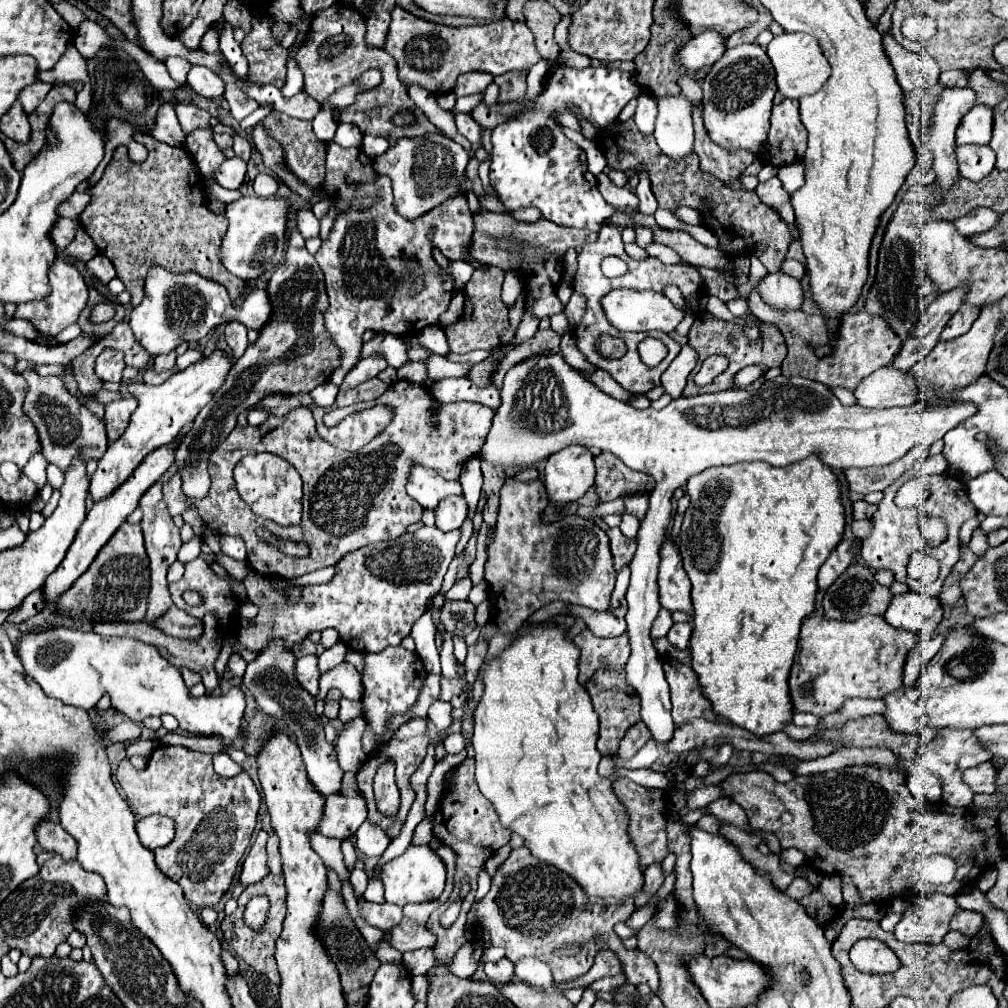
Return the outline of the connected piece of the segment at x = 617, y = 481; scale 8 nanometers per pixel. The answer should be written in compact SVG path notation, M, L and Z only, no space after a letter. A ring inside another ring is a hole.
M600 453L594 461L596 461L596 493L602 501L616 499L624 493L650 493L656 485L650 475L628 469L612 453Z

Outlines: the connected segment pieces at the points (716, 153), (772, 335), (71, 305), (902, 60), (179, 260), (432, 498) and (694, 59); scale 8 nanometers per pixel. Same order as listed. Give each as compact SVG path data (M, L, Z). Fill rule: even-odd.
M702 105L694 107L692 117L694 117L694 153L700 159L700 169L710 175L716 175L716 179L720 179L726 185L740 179L742 171L754 161L754 155L750 155L748 151L730 153L712 143L702 123Z
M708 311L698 313L698 315L694 317L694 323L692 323L690 333L688 333L688 345L694 347L700 357L698 357L696 369L688 375L688 383L686 383L686 389L684 389L682 395L684 395L684 397L692 397L692 395L700 395L700 393L714 393L714 391L734 389L734 387L736 387L736 385L734 385L734 375L736 375L740 369L748 367L748 365L766 365L766 367L774 367L774 365L776 365L776 367L780 367L782 361L784 361L784 357L786 357L784 337L782 337L782 333L780 333L780 329L778 329L776 325L772 325L772 323L762 323L762 321L760 321L760 325L762 325L762 329L760 329L760 331L762 331L762 333L760 333L762 337L760 337L758 341L750 341L750 339L746 337L746 333L742 331L742 325L722 321L722 319L714 317L714 315L708 313ZM710 355L724 355L724 357L728 357L728 359L730 359L730 367L724 371L724 375L716 377L710 385L698 387L698 385L694 383L694 375L696 375L700 363L702 363L706 357L710 357Z
M58 257L54 261L54 265L48 271L48 279L50 279L52 293L48 297L44 297L42 301L31 301L18 305L14 311L14 319L26 319L36 327L36 331L40 335L54 337L62 329L66 329L70 323L76 323L80 311L86 307L86 301L88 301L88 287L84 283L84 277L76 269L76 265L64 257Z
M890 33L884 37L884 51L904 91L912 91L916 87L916 81L922 81L922 77L940 75L940 67L932 57L928 57L926 53L910 53L902 49L898 43L894 43Z
M134 133L132 137L148 149L146 161L132 163L126 145L116 147L102 179L90 191L92 203L80 215L84 231L92 237L98 251L114 263L118 277L132 293L132 305L136 307L144 299L144 279L154 265L176 275L196 271L204 279L224 285L232 299L242 297L246 283L234 279L218 259L228 219L206 209L204 179L190 153L182 147L164 145L152 135Z
M412 465L410 477L406 483L406 491L414 497L422 507L434 509L448 495L462 495L460 481L446 481L436 471L424 465Z
M704 31L700 35L694 35L688 43L684 43L684 47L676 51L680 67L684 67L686 71L696 71L706 65L714 65L726 51L722 41L724 37L716 31Z

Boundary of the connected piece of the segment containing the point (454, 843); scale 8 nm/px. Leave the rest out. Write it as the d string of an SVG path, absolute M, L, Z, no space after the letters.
M464 759L458 767L454 767L454 781L448 787L448 791L442 793L440 805L432 815L432 823L434 823L434 837L456 853L456 875L470 877L472 881L470 895L474 895L476 893L474 877L478 877L478 873L484 869L486 859L510 841L512 831L500 825L492 803L488 803L488 799L484 799L484 795L476 787L472 759Z

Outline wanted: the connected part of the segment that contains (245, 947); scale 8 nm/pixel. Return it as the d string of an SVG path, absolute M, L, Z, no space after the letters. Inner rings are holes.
M266 875L262 881L246 887L242 891L242 895L238 897L238 907L232 915L224 917L222 923L220 923L220 929L224 933L224 941L230 945L232 953L242 959L244 963L248 963L256 973L262 973L270 979L270 983L274 985L280 985L280 975L278 975L278 969L276 969L276 961L274 961L274 945L276 945L276 939L280 937L282 931L282 923L284 923L284 917L286 917L286 885L284 885L284 876L280 875ZM256 895L266 895L268 901L270 901L270 907L266 911L266 922L260 929L252 929L244 923L244 909L246 909L246 903L256 897Z

